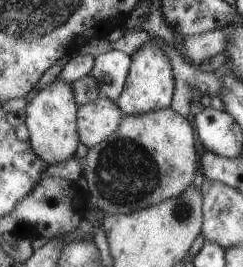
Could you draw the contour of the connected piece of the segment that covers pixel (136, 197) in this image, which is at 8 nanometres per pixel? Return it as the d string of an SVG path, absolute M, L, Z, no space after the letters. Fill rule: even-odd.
M172 106L142 114L124 114L119 129L115 133L112 133L106 140L103 140L101 143L98 143L90 148L89 152L84 158L85 161L81 161L81 163L79 163L79 161L71 161L71 163L69 163L69 169L73 169L73 171L77 171L77 169L79 169L79 171L81 171L81 167L83 167L83 172L81 175L86 178L86 181L89 185L87 194L94 202L95 206L101 209L105 215L125 215L128 213L133 213L135 210L145 209L151 207L152 205L157 205L166 199L181 196L182 193L186 191L188 185L198 183L202 179L200 169L201 147L199 138L195 137L195 129L193 129L193 125L189 123L189 119L187 119L187 117L183 114L177 113Z

